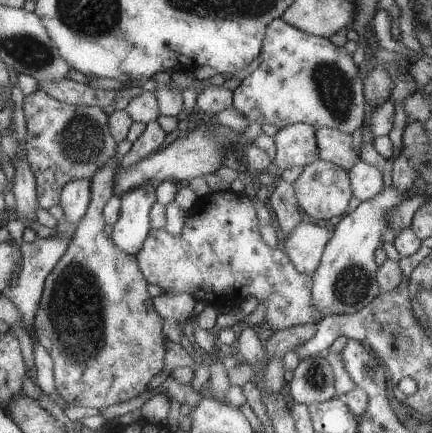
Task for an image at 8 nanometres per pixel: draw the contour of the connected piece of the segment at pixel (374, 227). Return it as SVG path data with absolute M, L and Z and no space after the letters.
M393 185L383 187L375 197L359 202L351 213L337 223L331 239L323 248L317 269L312 273L311 303L320 318L325 315L354 314L380 295L376 279L378 265L373 260L373 251L387 229L387 213L391 213L393 207L412 194L414 190L401 193Z

